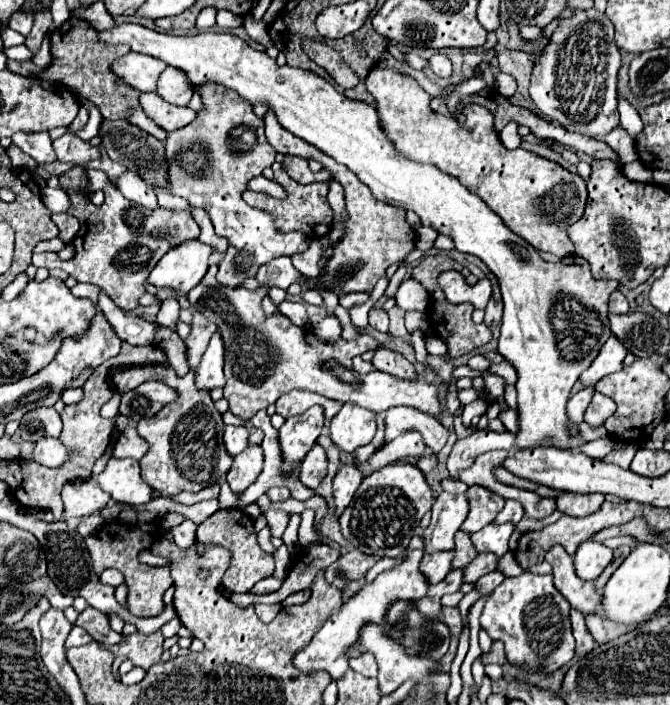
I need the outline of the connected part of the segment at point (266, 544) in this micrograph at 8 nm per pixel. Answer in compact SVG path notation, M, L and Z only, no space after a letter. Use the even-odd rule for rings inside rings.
M265 526L260 532L257 533L257 540L260 544L260 547L265 552L273 554L275 552L275 547L270 542L271 541L271 532L269 531L269 526Z

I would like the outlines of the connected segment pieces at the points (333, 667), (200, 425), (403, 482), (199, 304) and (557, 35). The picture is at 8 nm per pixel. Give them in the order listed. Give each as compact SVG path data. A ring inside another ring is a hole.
M414 550L414 552L410 552L406 556L406 560L400 566L394 566L394 568L386 570L372 584L364 584L362 590L356 596L352 596L342 606L342 610L324 624L324 628L312 638L308 648L300 650L294 656L294 666L300 672L304 672L304 674L310 674L310 672L316 672L316 670L326 670L326 672L330 672L332 680L342 678L342 674L348 670L348 658L344 656L344 652L346 652L348 646L356 644L358 630L366 622L380 624L384 620L386 610L390 608L390 604L394 600L400 600L400 598L402 600L418 600L418 598L424 598L424 594L428 594L430 586L428 586L424 574L420 574L420 560L422 560L422 556L424 556L424 552Z
M132 366L118 370L114 374L114 386L124 394L134 390L146 380L160 380L180 392L176 402L170 402L162 408L160 414L152 418L142 418L138 422L138 434L148 440L150 450L140 460L142 480L152 486L162 496L176 496L180 492L200 492L218 482L232 466L232 454L224 450L224 422L220 412L214 408L210 392L198 390L195 386L196 374L188 372L184 378L178 378L170 366Z
M406 462L388 464L362 480L362 486L356 490L348 510L340 516L342 534L366 554L374 554L378 558L400 556L414 536L422 516L430 512L432 502L430 484L418 466Z
M212 262L202 282L188 292L188 300L192 308L212 320L224 336L224 398L230 402L230 412L234 416L248 420L250 414L266 410L280 396L296 388L338 402L352 402L372 412L384 412L394 406L412 406L432 416L440 414L438 388L434 384L426 384L422 378L410 382L380 371L372 371L367 378L362 378L362 374L354 372L352 358L378 346L370 334L362 334L350 342L340 338L334 344L326 344L310 330L294 326L286 316L274 314L272 318L266 318L260 308L260 300L268 293L268 286L260 286L258 292L248 292L244 286L226 288L216 282L216 270L218 264Z
M576 10L572 18L564 18L558 26L558 30L550 36L550 44L546 50L538 56L530 80L530 96L536 104L536 108L566 128L568 132L578 132L588 138L606 136L612 132L618 124L618 108L616 108L616 76L620 68L620 50L614 42L614 26L606 18L606 14L598 10Z

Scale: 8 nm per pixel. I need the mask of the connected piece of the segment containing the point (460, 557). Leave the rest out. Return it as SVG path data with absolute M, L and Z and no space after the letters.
M456 532L456 556L454 556L454 568L460 568L460 566L468 566L478 554L476 554L476 548L472 546L472 540L470 540L470 534L462 534Z

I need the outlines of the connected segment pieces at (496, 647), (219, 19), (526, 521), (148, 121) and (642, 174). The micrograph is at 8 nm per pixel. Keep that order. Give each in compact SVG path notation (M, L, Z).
M492 642L490 652L482 654L482 656L480 656L480 660L482 660L482 664L490 664L490 662L506 664L506 658L504 658L504 646L500 646L500 642Z
M218 10L218 16L216 16L216 24L220 26L220 28L238 28L238 26L242 26L242 18L240 16L236 16L236 14L232 14L230 10Z
M558 510L552 514L552 516L548 516L541 520L534 520L530 518L522 518L522 520L517 524L517 529L523 534L529 531L540 530L550 524L556 522L562 513Z
M136 110L128 120L130 120L130 122L134 122L140 130L144 130L144 132L148 132L148 134L156 136L156 138L158 138L158 140L162 140L162 142L164 142L164 138L168 138L168 132L166 132L166 130L160 130L160 128L152 122L152 118L148 118L142 110Z
M640 160L624 164L622 166L622 174L626 178L630 178L630 180L636 180L636 182L652 182L652 170L646 168Z

